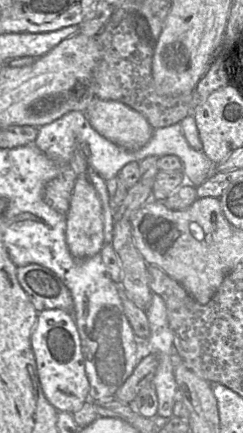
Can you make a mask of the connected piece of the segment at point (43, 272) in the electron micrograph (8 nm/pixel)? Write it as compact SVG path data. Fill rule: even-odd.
M38 264L19 267L17 278L38 312L61 309L73 313L70 290L50 269Z

